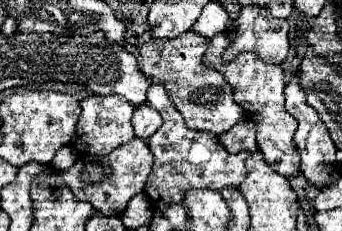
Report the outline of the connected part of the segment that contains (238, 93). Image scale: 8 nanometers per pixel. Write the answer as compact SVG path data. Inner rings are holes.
M219 34L219 36L211 38L209 50L205 52L205 64L213 66L215 70L219 70L225 76L225 80L235 90L233 92L235 100L245 110L249 110L249 114L247 114L249 120L253 120L257 124L259 150L263 152L269 166L273 166L287 180L299 176L301 174L301 156L299 156L297 144L293 140L293 134L297 130L297 120L283 106L285 104L285 98L283 98L283 88L285 88L283 68L269 64L269 62L261 62L255 54L239 54L237 60L225 64L225 62L221 62L221 50L225 50L225 46L229 46L227 34Z

